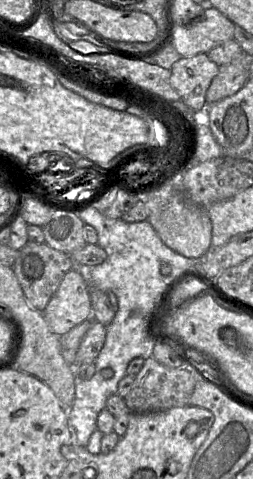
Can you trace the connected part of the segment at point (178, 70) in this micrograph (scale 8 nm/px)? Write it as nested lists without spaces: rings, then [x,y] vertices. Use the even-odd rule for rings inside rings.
[[[207,54],[182,57],[174,63],[171,70],[171,85],[181,100],[194,112],[202,112],[209,104],[207,90],[219,72],[219,66]]]

